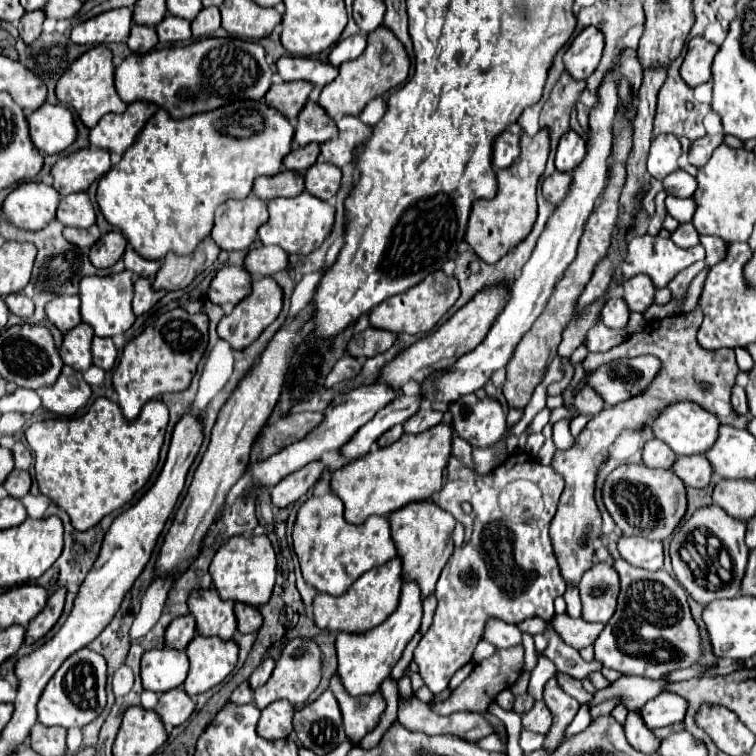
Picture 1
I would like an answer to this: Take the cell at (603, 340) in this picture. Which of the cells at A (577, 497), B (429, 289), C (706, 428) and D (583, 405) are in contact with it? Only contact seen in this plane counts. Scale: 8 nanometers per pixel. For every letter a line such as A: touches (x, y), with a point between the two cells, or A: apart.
A: touches (609, 348)
B: apart
C: apart
D: apart

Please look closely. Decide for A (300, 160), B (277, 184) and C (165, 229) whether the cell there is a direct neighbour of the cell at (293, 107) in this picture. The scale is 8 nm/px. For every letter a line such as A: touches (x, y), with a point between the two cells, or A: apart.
A: apart
B: apart
C: touches (278, 111)

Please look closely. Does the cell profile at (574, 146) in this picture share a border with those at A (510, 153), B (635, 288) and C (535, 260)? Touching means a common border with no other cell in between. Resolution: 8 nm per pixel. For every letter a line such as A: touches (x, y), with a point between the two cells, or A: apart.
A: apart
B: apart
C: touches (582, 159)

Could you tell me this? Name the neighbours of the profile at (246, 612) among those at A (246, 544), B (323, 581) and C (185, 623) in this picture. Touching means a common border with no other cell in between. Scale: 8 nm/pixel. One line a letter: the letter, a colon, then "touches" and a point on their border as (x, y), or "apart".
A: touches (246, 603)
B: apart
C: apart

